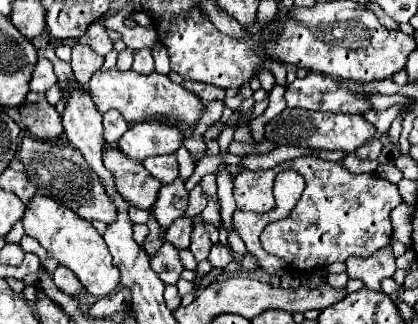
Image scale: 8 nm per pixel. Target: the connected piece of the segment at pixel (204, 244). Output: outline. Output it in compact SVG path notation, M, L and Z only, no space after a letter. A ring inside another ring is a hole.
M195 220L193 222L193 232L191 232L191 246L189 246L193 256L195 256L195 260L197 262L205 260L209 256L211 246L213 246L213 242L209 238L209 232L207 232L205 224L201 220Z

